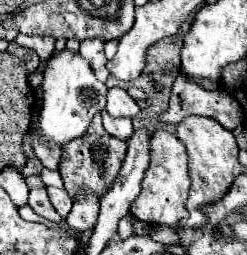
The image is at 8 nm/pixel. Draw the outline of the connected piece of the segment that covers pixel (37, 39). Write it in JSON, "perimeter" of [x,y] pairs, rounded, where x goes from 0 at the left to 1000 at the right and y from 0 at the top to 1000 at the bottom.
{"perimeter":[[[73,133],[73,141],[65,141],[65,165],[73,165],[81,180],[105,180],[105,188],[146,196],[154,220],[162,220],[162,235],[178,243],[178,235],[202,227],[227,157],[219,157],[219,149],[194,149],[194,141],[105,141],[105,133]]]}

